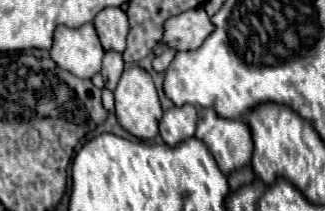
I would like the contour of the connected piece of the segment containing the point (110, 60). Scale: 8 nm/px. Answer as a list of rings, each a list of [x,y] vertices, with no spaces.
[[[105,50],[105,56],[103,56],[103,68],[101,68],[101,74],[103,74],[103,80],[105,80],[105,86],[109,90],[115,90],[119,78],[121,78],[121,72],[123,72],[123,58],[119,52],[115,50]]]

